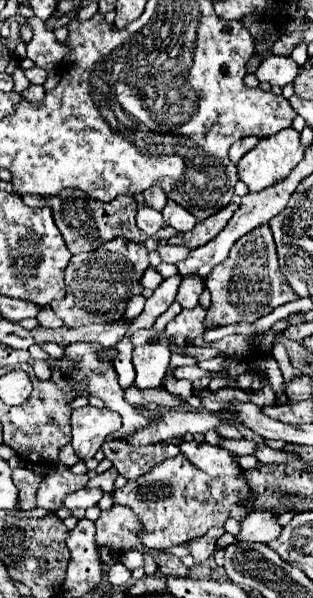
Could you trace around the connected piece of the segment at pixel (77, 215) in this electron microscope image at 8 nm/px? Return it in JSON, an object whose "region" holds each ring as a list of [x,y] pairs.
{"region":[[[65,188],[57,196],[33,196],[25,194],[23,202],[27,206],[49,206],[53,210],[53,218],[57,228],[61,230],[69,250],[73,254],[95,250],[101,242],[109,242],[117,236],[125,236],[127,240],[133,240],[137,244],[143,244],[149,236],[137,228],[135,224],[135,200],[133,196],[119,196],[113,202],[99,202],[95,198],[89,198],[85,192],[75,188]]]}

